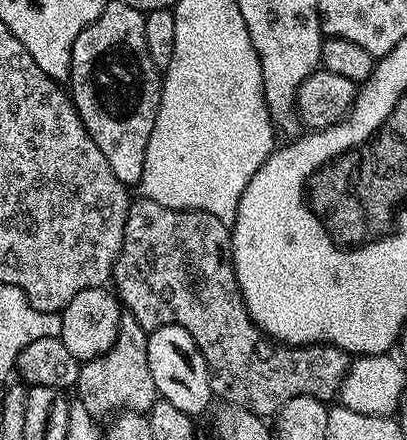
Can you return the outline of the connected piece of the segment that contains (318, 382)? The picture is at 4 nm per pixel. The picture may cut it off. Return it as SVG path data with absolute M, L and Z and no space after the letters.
M140 196L138 199L132 200L131 205L127 209L125 235L121 243L121 251L119 252L119 258L115 260L113 289L121 302L122 308L126 312L131 313L133 319L137 319L137 323L141 323L141 327L145 327L148 331L157 327L165 327L166 325L180 325L181 327L185 327L185 331L189 331L189 335L193 335L193 343L197 343L197 347L205 359L207 370L209 371L209 383L211 384L212 394L220 402L228 405L236 405L237 408L243 408L245 411L253 412L262 419L267 419L275 415L285 403L289 403L291 399L295 399L297 396L313 396L321 402L330 402L330 397L334 398L338 394L341 383L345 379L345 375L349 371L353 360L352 354L337 348L336 345L324 345L322 343L317 345L285 345L262 332L259 326L256 325L255 320L247 313L247 304L243 301L241 287L237 283L235 264L231 258L231 230L228 222L217 219L217 215L209 215L205 211L161 207L161 203L153 203L153 199L145 196Z

